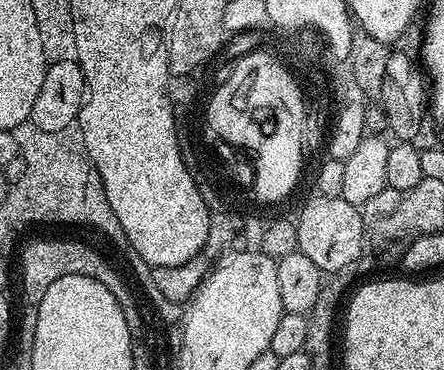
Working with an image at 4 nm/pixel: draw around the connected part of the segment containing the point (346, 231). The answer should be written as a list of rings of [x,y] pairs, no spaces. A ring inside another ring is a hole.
[[[313,196],[299,210],[299,218],[295,222],[295,245],[304,254],[317,264],[317,268],[324,272],[334,272],[353,266],[358,258],[364,257],[362,250],[363,216],[360,207],[349,204],[342,196],[337,198],[325,198]]]

